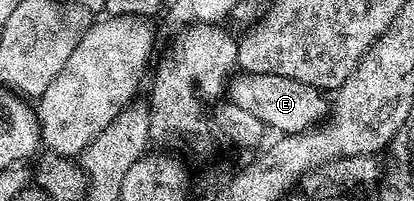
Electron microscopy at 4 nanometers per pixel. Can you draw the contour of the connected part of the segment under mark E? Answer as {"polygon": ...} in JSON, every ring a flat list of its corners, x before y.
{"polygon":[[243,71,237,74,237,77,235,74,227,82,227,100,256,115,269,130,277,129,277,134,287,135,306,131,321,124,330,112,330,101,323,89,315,89,312,85,298,83,298,79,286,79,282,75]]}

